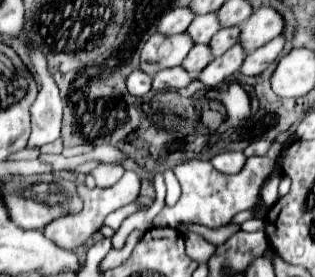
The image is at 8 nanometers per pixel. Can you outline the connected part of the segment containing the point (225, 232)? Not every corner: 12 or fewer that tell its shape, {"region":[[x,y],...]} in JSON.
{"region":[[177,223],[179,231],[199,233],[221,245],[239,231],[237,223],[209,229],[195,223]]}

